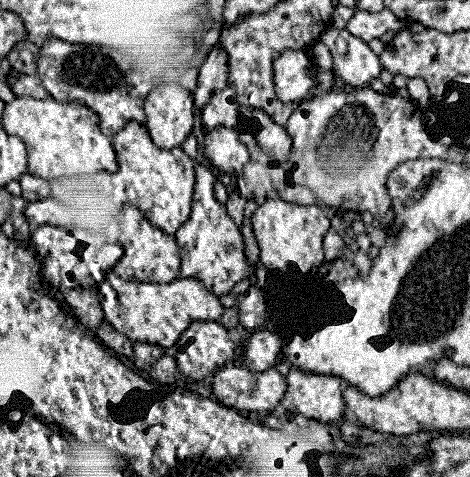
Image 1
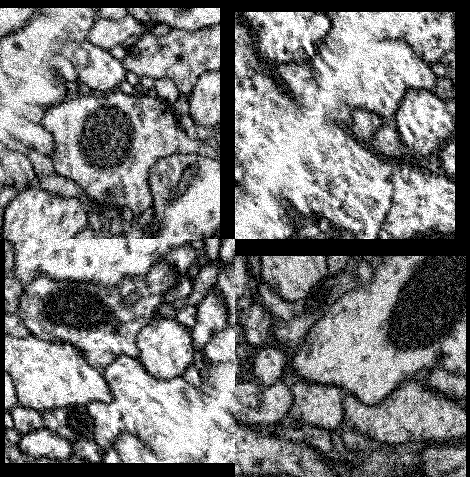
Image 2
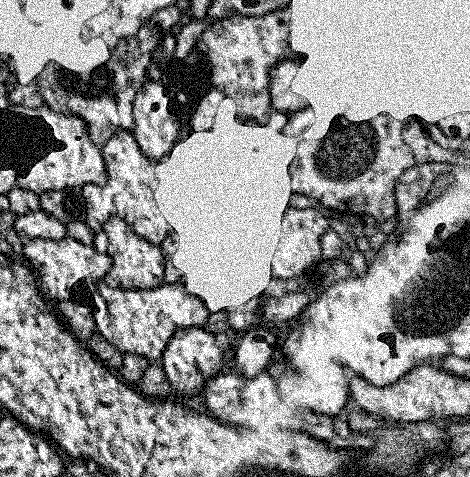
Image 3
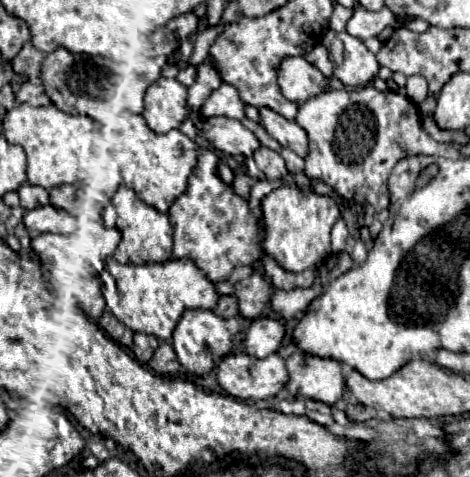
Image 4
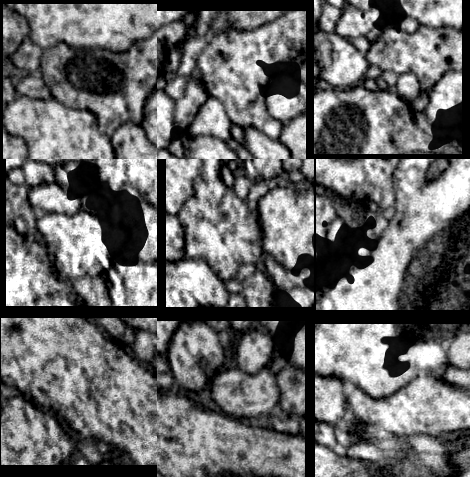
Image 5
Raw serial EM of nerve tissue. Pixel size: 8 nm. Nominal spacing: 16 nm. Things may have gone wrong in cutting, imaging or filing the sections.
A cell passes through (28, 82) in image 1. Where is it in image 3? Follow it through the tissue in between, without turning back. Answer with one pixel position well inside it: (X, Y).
(27, 94)

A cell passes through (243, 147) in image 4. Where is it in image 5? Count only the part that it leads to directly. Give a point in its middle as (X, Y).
(214, 156)

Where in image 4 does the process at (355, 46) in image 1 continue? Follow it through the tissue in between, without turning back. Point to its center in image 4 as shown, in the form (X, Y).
(360, 68)

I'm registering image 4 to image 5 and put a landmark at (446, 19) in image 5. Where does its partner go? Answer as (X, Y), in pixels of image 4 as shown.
(456, 20)

